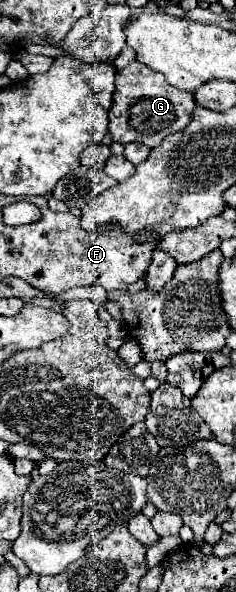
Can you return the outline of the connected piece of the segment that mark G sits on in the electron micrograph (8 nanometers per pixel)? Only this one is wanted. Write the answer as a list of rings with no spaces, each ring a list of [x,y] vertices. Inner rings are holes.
[[[130,62],[126,68],[116,72],[116,90],[114,90],[114,106],[110,110],[108,132],[116,142],[140,142],[148,148],[160,146],[160,142],[184,130],[192,118],[192,110],[196,106],[196,98],[188,90],[178,90],[164,82],[162,74],[148,70],[142,62]]]

